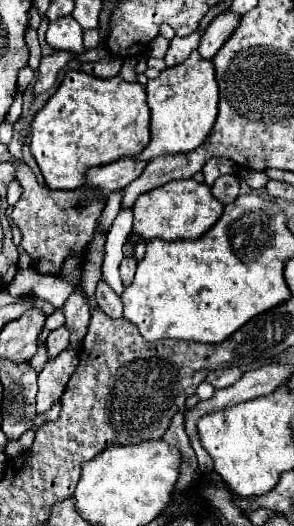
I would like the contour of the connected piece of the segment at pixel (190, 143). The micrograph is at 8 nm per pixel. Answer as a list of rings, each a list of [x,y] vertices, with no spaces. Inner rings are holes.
[[[192,51],[184,63],[164,69],[156,79],[150,79],[146,93],[148,107],[152,111],[152,141],[140,155],[134,157],[136,161],[150,161],[160,155],[190,153],[204,143],[218,115],[218,83],[214,79],[212,61],[204,61],[198,51]]]

